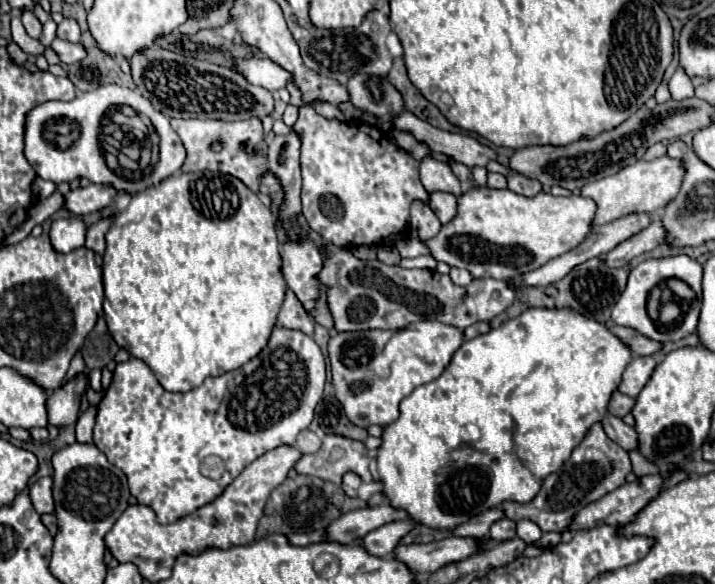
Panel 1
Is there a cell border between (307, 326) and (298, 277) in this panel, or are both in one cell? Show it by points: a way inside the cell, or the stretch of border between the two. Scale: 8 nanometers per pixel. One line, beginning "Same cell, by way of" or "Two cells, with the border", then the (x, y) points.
Two cells, with the border (288, 288), (295, 292), (295, 295), (303, 303), (303, 307), (310, 313)

